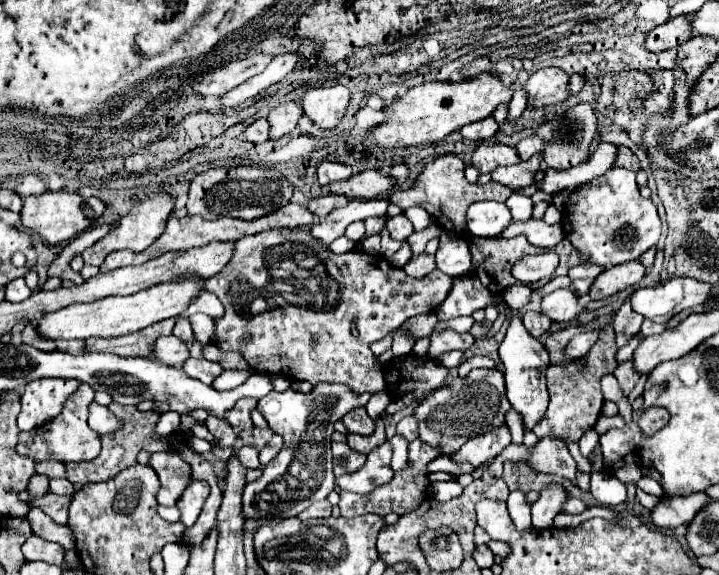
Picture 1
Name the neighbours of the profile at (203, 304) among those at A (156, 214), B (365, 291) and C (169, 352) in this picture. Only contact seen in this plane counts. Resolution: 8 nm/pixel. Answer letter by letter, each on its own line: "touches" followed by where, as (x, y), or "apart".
A: apart
B: touches (219, 299)
C: apart

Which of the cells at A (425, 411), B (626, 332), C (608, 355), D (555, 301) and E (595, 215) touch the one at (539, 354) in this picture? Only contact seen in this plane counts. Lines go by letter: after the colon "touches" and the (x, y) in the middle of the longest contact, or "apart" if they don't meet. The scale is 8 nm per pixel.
A: touches (505, 389)
B: apart
C: touches (546, 386)
D: apart
E: apart

